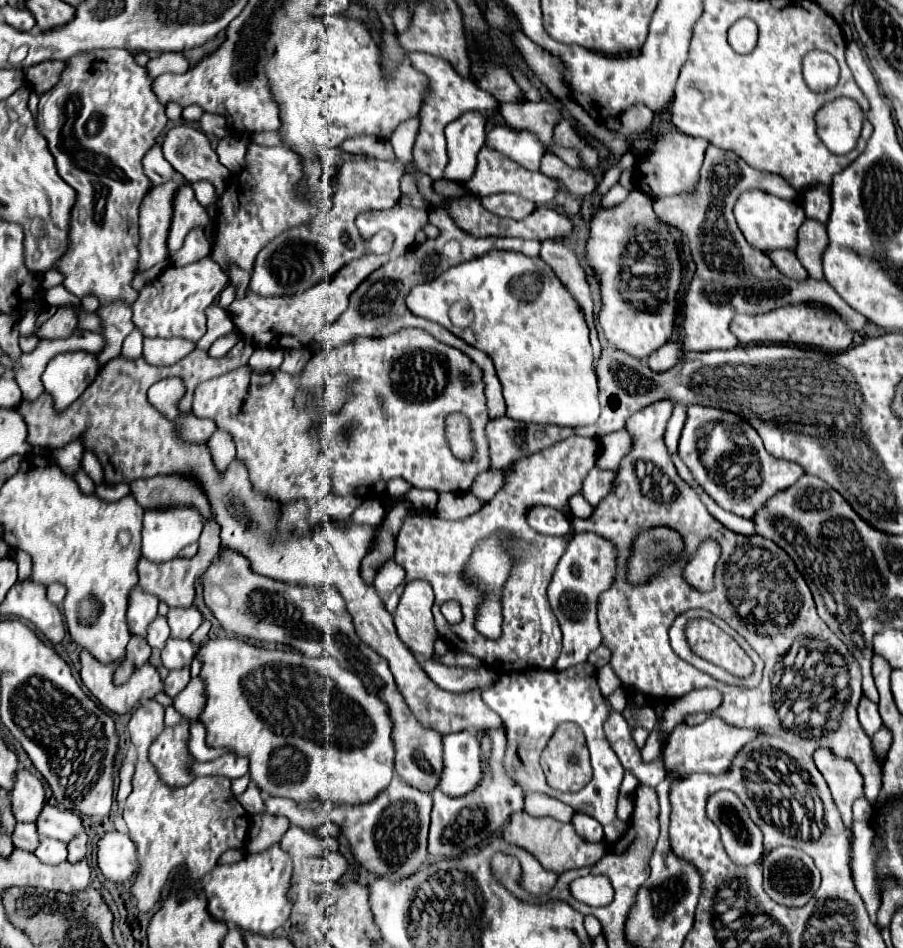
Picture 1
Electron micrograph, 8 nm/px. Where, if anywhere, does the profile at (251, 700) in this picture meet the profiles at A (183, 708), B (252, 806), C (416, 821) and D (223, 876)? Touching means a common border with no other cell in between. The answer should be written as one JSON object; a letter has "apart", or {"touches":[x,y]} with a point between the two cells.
{"A":{"touches":[204,696]},"B":{"touches":[256,785]},"C":{"touches":[365,803]},"D":"apart"}

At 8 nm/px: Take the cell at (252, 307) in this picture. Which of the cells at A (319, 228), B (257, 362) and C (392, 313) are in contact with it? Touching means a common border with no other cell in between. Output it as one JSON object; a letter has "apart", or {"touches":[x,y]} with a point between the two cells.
{"A":{"touches":[306,288]},"B":{"touches":[271,346]},"C":{"touches":[348,301]}}

